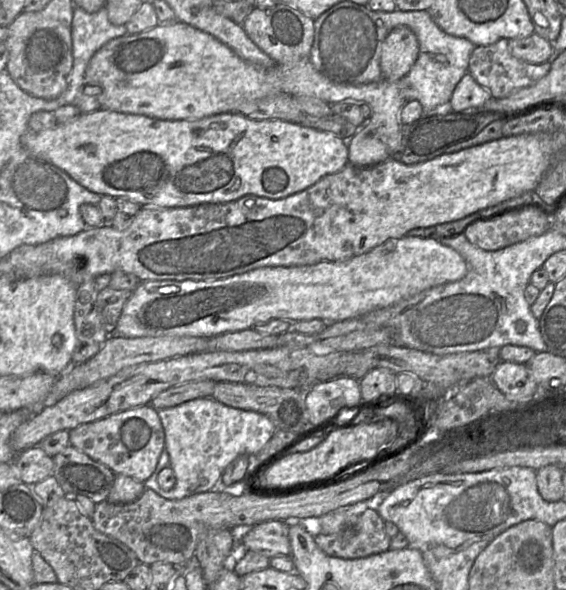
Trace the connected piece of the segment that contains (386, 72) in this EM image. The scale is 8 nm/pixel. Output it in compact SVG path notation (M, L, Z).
M397 26L384 39L380 54L383 78L392 82L402 80L419 55L419 42L407 26Z

